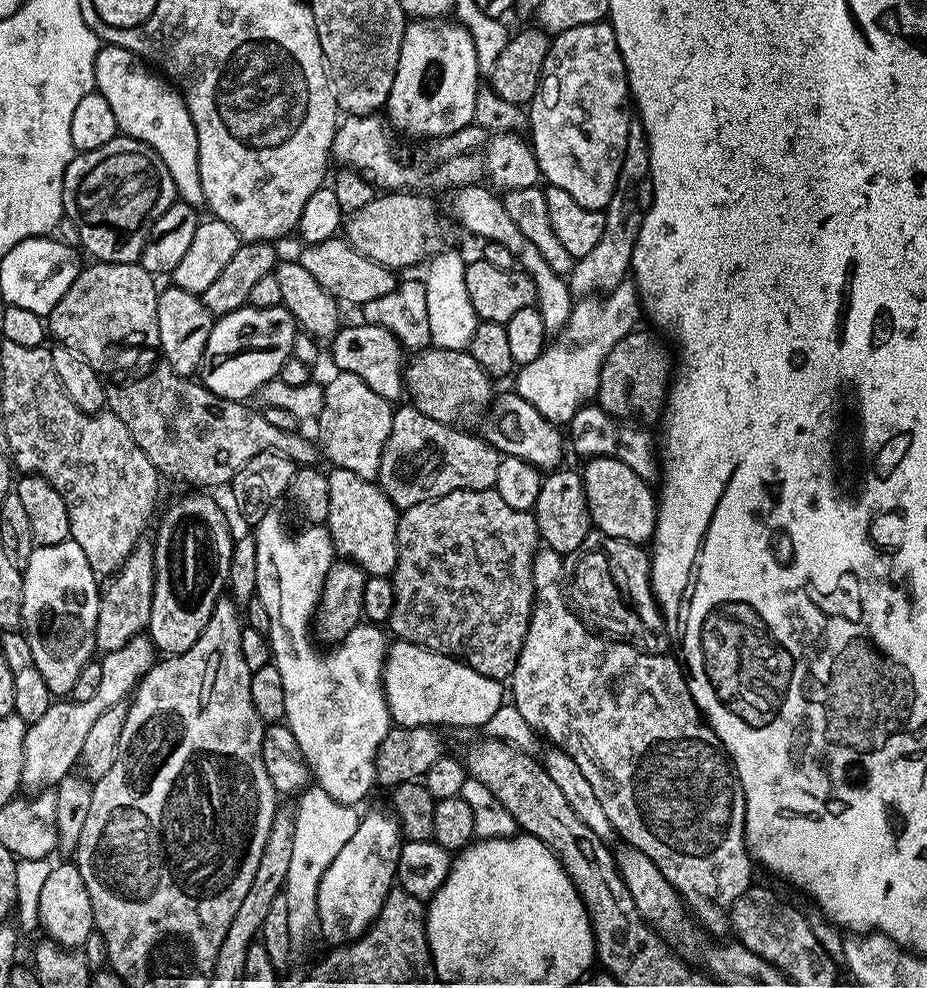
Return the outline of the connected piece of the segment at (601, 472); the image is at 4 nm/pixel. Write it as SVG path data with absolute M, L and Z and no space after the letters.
M593 456L582 468L584 493L590 510L592 527L610 538L622 538L641 546L651 541L656 529L657 497L650 489L649 481L643 480L626 462L618 462L609 456Z

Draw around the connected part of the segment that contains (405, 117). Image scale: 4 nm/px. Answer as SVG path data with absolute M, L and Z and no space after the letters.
M413 19L404 29L386 116L393 129L405 137L449 136L474 121L474 98L482 87L474 42L459 23L444 23L443 19Z

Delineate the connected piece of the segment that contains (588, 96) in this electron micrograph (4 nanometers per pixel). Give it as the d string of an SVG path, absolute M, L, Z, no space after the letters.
M603 22L599 24L575 26L574 29L568 29L551 37L548 45L548 53L546 54L546 62L542 66L542 74L540 75L540 83L536 86L536 93L532 99L528 113L528 128L530 135L530 143L533 151L536 153L537 164L540 167L540 175L547 181L551 187L558 190L566 190L566 194L570 194L570 198L574 198L574 202L578 202L578 206L589 208L595 212L599 212L608 207L610 198L614 194L614 186L618 182L618 170L622 166L622 154L626 150L626 134L628 133L628 122L630 119L630 93L628 91L628 72L624 68L622 62L622 54L618 50L618 42L614 38L614 30L611 23Z

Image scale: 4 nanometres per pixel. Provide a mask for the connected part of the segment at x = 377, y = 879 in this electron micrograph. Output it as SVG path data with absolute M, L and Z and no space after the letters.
M372 812L361 819L358 830L354 830L354 838L338 850L338 858L330 862L322 876L316 918L319 935L324 935L329 945L339 946L362 936L376 921L384 899L394 887L402 833L395 815L385 812Z

